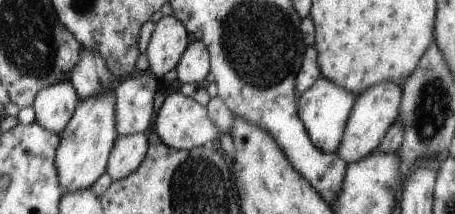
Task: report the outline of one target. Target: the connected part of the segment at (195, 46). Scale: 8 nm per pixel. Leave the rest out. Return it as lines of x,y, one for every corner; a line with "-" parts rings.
199,39
189,43
187,51
176,65
177,77
181,83
200,83
211,70
211,54
208,46

